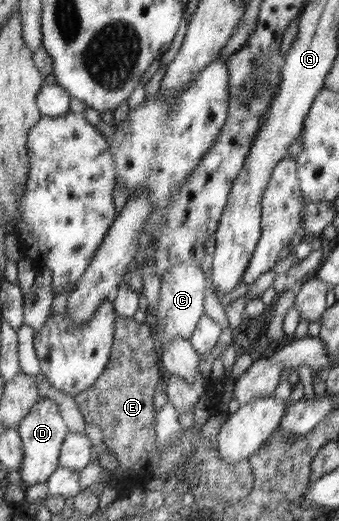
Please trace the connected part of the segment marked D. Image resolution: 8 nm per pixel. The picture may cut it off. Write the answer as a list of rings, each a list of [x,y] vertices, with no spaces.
[[[43,397],[35,403],[34,410],[31,410],[17,427],[23,444],[23,463],[19,467],[21,480],[28,487],[45,482],[61,466],[62,444],[66,440],[65,436],[69,435],[67,424],[59,414],[59,406],[51,398]]]

